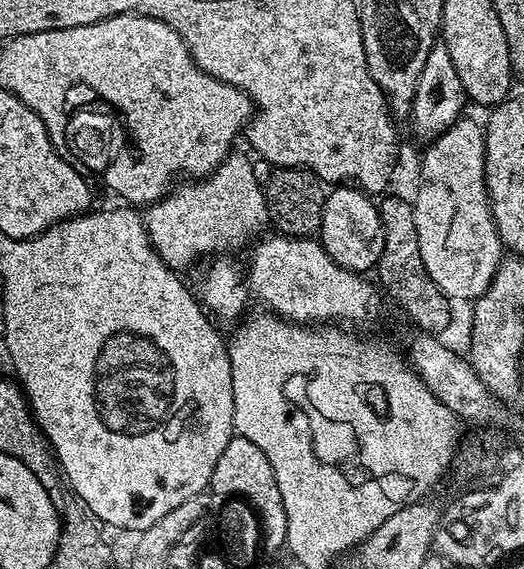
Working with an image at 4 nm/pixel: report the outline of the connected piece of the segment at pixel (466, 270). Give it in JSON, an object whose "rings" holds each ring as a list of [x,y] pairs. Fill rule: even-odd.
{"rings":[[[460,119],[458,121],[455,121],[452,125],[446,129],[442,135],[440,135],[435,141],[430,142],[426,146],[427,149],[423,153],[423,178],[418,178],[417,184],[420,187],[420,191],[417,192],[417,197],[415,201],[413,202],[415,206],[415,222],[417,223],[417,244],[421,246],[421,263],[425,263],[425,271],[429,271],[429,279],[433,279],[433,283],[437,283],[441,287],[441,291],[447,296],[448,299],[456,299],[455,297],[460,297],[461,300],[467,301],[467,303],[474,302],[475,298],[479,297],[481,294],[483,294],[491,280],[493,279],[493,275],[495,274],[495,271],[497,267],[499,266],[500,261],[503,260],[505,256],[505,250],[503,248],[503,244],[501,243],[499,236],[497,235],[497,229],[495,227],[495,220],[493,219],[493,215],[491,214],[491,203],[487,200],[487,176],[485,175],[485,139],[483,138],[485,129],[482,124],[479,125],[475,121],[467,121],[468,119]]]}

